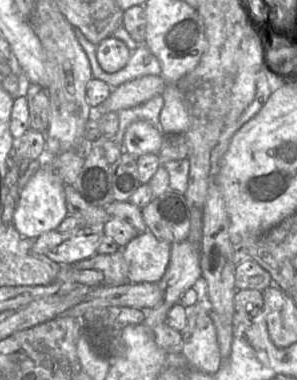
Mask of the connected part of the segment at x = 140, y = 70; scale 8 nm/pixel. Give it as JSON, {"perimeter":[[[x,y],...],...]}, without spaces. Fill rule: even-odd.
{"perimeter":[[[74,27],[74,32],[89,59],[93,78],[104,81],[112,90],[125,82],[141,76],[161,74],[159,60],[145,44],[139,44],[132,51],[129,61],[121,70],[115,73],[107,73],[97,60],[97,45],[90,42],[79,28]]]}

